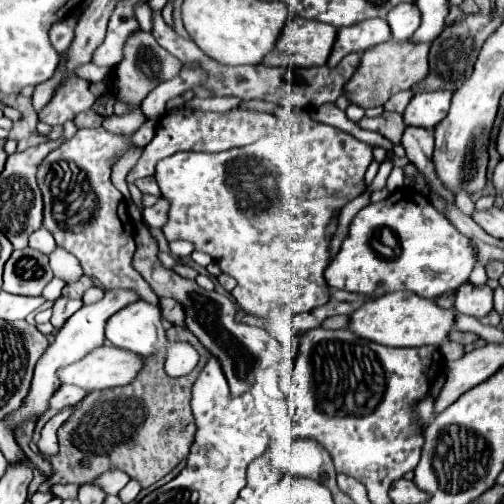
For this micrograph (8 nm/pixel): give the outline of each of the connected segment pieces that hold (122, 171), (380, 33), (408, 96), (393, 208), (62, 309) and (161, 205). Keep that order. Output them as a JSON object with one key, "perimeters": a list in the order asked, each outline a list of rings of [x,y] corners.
{"perimeters":[[[[139,147],[129,148],[112,168],[113,171],[111,173],[111,181],[123,194],[126,200],[129,200],[131,195],[127,188],[128,184],[126,183],[125,178],[128,172],[134,167],[134,164],[137,163],[143,150],[143,148]]],[[[384,18],[364,20],[364,24],[354,24],[348,28],[338,28],[336,44],[332,46],[332,56],[328,58],[328,66],[334,68],[346,54],[350,52],[364,52],[376,44],[388,42],[390,26]]],[[[404,90],[404,92],[396,94],[396,96],[392,96],[392,98],[384,104],[384,108],[386,108],[386,110],[394,110],[394,112],[398,112],[398,114],[404,114],[404,108],[408,106],[408,100],[412,100],[412,96],[414,96],[412,90]]],[[[400,188],[384,200],[368,204],[354,216],[348,238],[326,268],[326,282],[330,288],[370,298],[410,290],[434,300],[466,282],[472,268],[474,256],[468,238],[432,206],[428,196],[414,188]]],[[[60,296],[58,300],[56,300],[56,304],[54,304],[54,314],[52,314],[52,324],[54,324],[54,328],[56,330],[60,330],[62,326],[64,326],[64,322],[74,314],[74,312],[78,312],[82,308],[82,300],[72,300],[72,298],[64,298],[64,296]]],[[[164,196],[158,198],[158,202],[152,208],[144,210],[144,220],[150,228],[162,228],[168,222],[168,200],[164,200]]]]}

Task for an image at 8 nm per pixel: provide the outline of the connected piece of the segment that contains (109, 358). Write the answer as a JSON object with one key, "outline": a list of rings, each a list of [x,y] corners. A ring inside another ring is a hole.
{"outline":[[[104,344],[84,360],[58,370],[64,384],[80,386],[88,392],[116,388],[132,382],[144,366],[144,356]]]}

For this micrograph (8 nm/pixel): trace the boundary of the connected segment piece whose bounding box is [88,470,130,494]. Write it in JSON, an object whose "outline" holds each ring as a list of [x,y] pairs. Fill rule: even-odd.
{"outline":[[[108,470],[108,472],[104,472],[98,480],[94,480],[94,482],[88,482],[88,484],[96,484],[96,486],[100,486],[106,494],[116,494],[116,492],[120,492],[126,484],[128,484],[128,474],[124,474],[124,472],[120,472],[120,470]]]}

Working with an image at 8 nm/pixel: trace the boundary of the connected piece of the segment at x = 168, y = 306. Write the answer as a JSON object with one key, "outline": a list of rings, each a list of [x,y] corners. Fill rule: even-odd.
{"outline":[[[162,298],[162,300],[160,300],[160,310],[162,310],[162,316],[164,316],[170,324],[174,324],[174,326],[186,326],[186,324],[184,324],[184,310],[182,310],[182,306],[180,306],[176,300],[172,300],[172,298]]]}

